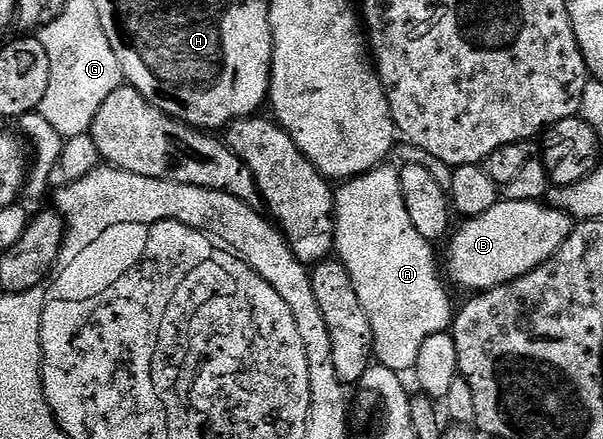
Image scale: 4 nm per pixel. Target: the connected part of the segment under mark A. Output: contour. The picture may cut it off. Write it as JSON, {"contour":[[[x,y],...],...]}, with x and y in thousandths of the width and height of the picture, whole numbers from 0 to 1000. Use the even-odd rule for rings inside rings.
{"contour":[[[638,371],[624,385],[615,385],[612,394],[604,394],[599,403],[585,403],[582,412],[572,412],[556,433],[557,453],[557,565],[556,583],[570,601],[574,617],[580,617],[580,636],[587,645],[587,663],[594,663],[594,681],[600,688],[600,708],[607,708],[607,720],[614,724],[614,745],[617,747],[617,790],[620,813],[629,829],[635,831],[645,852],[670,850],[688,843],[693,827],[693,797],[700,781],[713,772],[713,763],[745,756],[750,747],[750,727],[753,720],[753,692],[743,679],[745,651],[733,629],[733,613],[723,606],[723,576],[718,551],[700,544],[693,535],[687,508],[680,508],[680,487],[673,481],[673,453],[667,453],[667,426],[663,424],[663,385],[650,378],[650,371]]]}

